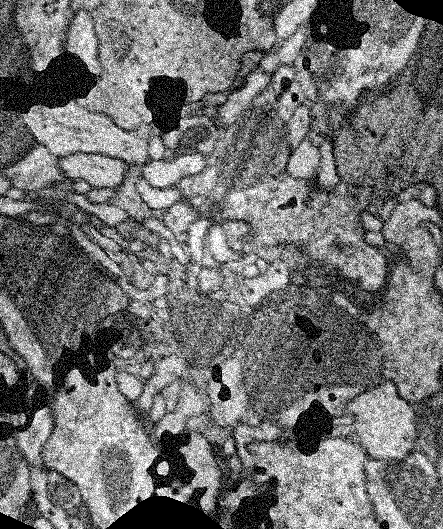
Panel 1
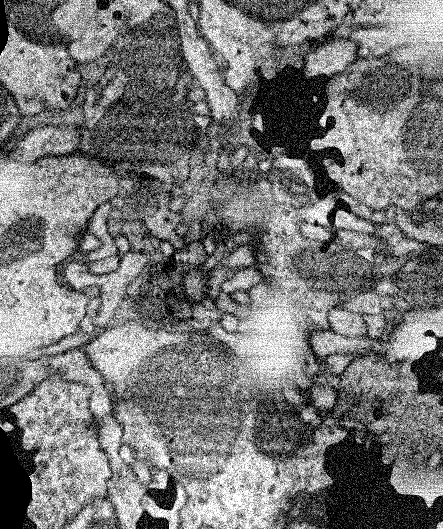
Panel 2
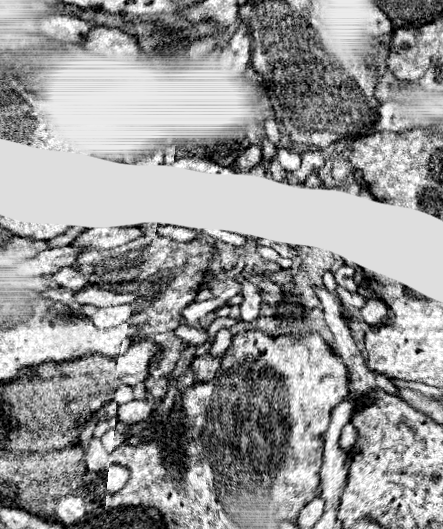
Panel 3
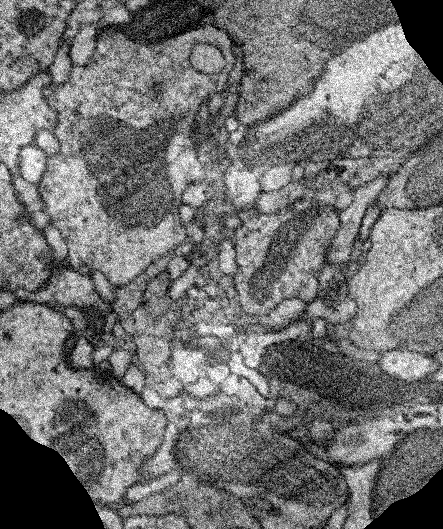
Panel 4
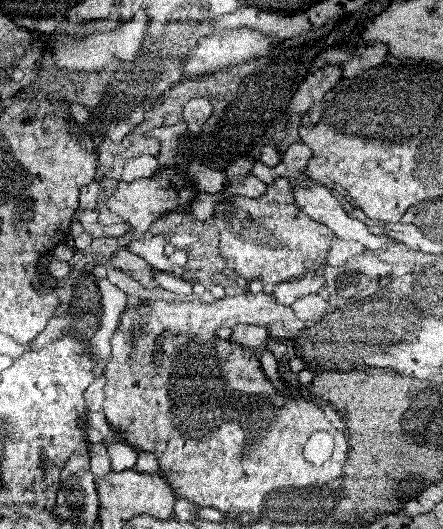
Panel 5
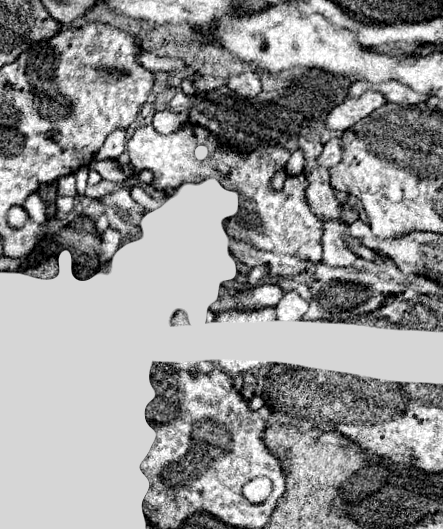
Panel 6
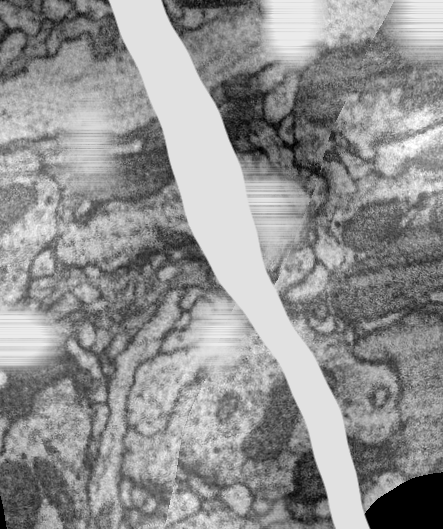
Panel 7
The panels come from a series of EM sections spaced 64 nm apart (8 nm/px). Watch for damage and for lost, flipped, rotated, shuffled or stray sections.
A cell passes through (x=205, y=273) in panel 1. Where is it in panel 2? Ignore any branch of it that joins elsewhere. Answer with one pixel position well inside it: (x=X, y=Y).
(x=194, y=282)

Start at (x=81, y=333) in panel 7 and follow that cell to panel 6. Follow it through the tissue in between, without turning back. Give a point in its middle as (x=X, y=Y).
(x=112, y=238)

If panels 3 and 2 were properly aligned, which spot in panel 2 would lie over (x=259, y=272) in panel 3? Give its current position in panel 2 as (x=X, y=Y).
(x=194, y=254)

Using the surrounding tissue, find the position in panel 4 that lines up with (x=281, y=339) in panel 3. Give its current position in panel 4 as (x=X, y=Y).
(x=139, y=257)

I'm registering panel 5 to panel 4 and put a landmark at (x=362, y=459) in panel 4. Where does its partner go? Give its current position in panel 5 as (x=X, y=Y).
(x=236, y=24)

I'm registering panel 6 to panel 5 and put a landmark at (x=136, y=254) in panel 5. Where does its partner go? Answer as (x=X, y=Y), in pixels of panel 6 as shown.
(x=144, y=208)

